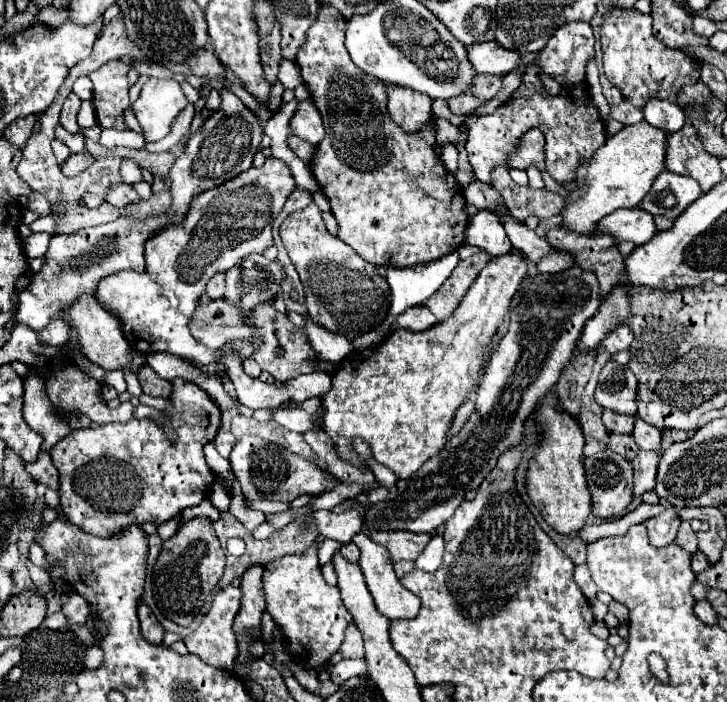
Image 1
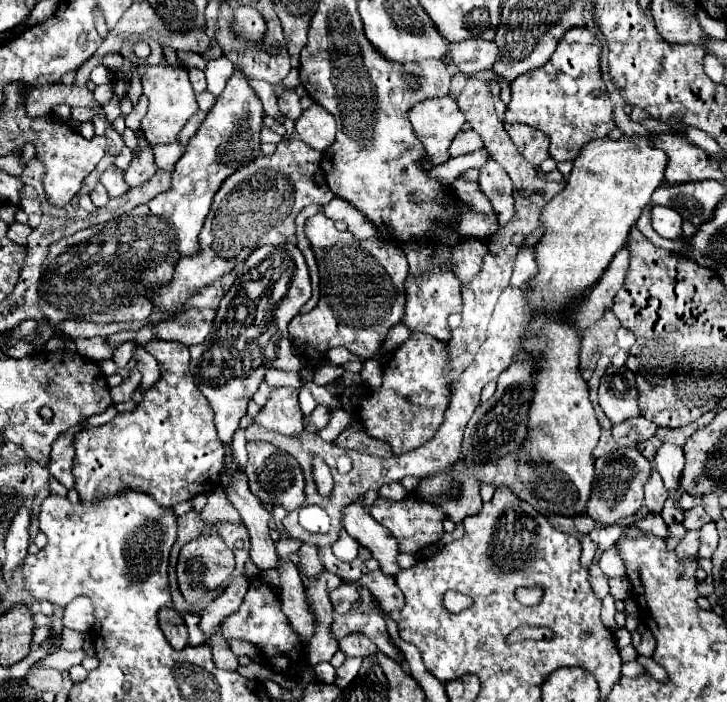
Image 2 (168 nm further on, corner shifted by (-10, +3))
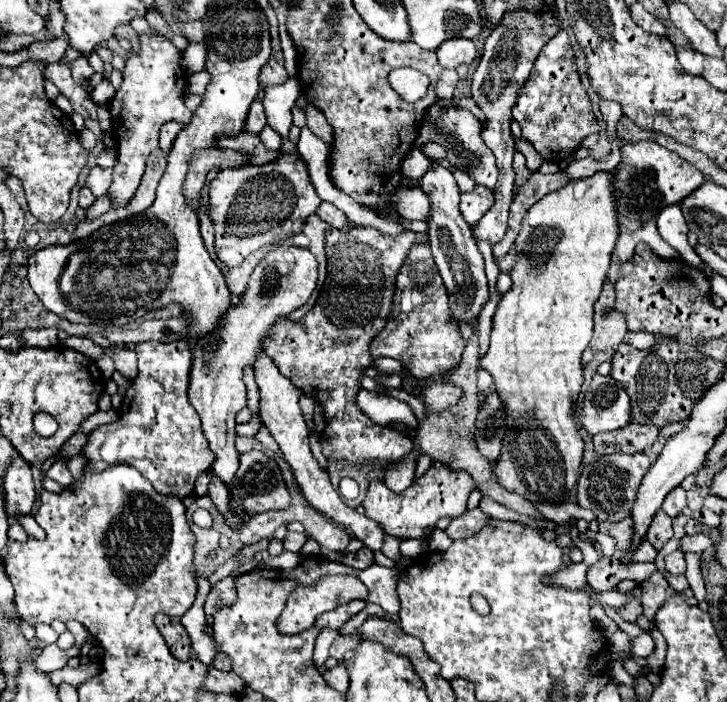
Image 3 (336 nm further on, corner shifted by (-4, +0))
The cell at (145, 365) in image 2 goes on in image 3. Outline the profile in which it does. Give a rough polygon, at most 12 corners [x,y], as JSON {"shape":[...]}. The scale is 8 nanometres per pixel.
{"shape":[[107,347],[115,369],[137,377],[137,355],[125,347]]}

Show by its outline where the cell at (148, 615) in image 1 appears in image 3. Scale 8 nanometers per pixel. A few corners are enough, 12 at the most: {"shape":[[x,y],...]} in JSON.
{"shape":[[157,615],[155,625],[173,657],[187,661],[191,641],[177,617]]}

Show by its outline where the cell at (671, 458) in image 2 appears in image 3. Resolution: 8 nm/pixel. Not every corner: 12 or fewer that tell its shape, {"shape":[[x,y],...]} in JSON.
{"shape":[[675,487],[661,507],[669,517],[685,509],[685,489]]}

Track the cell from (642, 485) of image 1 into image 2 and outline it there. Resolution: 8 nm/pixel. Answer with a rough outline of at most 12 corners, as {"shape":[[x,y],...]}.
{"shape":[[653,468],[645,486],[645,506],[661,512],[667,490]]}

